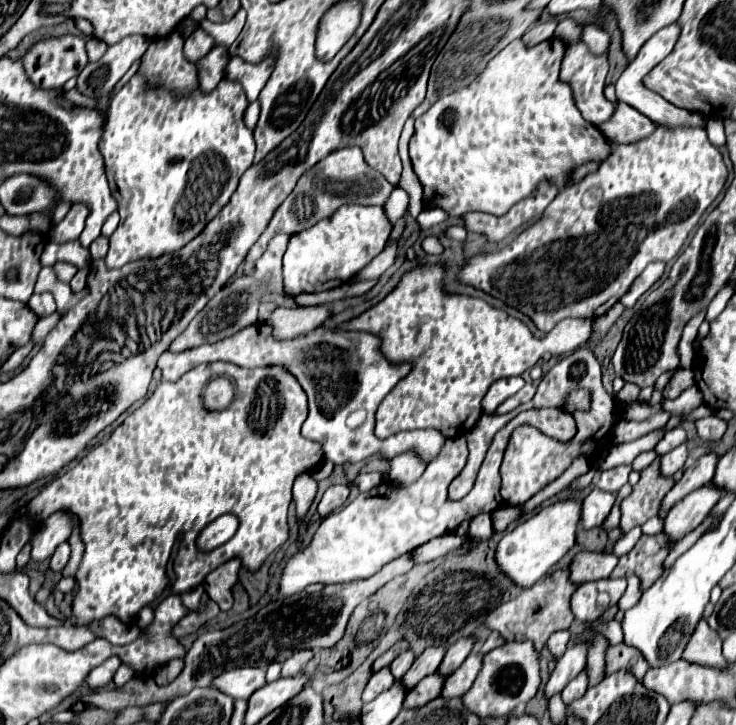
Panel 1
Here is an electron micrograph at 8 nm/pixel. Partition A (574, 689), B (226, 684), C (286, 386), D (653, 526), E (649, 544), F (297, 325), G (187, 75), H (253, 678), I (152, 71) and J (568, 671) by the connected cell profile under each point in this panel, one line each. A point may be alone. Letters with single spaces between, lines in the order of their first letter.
A
B H
C
D
E
F
G I
J

